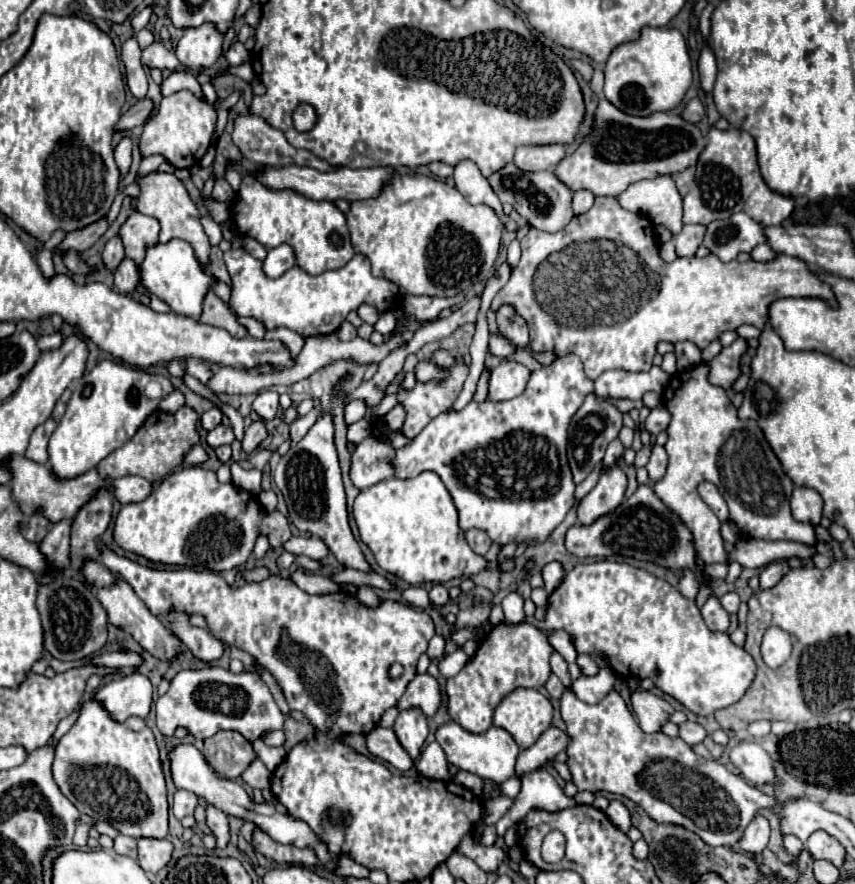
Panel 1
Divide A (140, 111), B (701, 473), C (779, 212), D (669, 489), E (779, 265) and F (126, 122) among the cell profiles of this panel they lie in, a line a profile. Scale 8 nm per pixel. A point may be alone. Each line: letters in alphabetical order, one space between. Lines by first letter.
A F
B D
C
E

